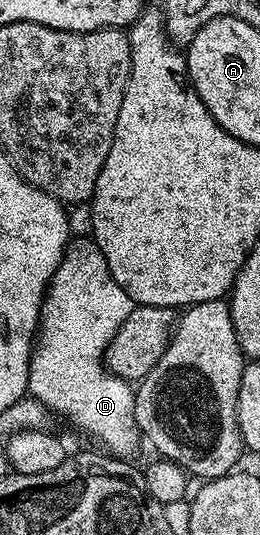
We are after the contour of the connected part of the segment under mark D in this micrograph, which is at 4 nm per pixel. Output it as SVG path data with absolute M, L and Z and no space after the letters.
M74 237L65 247L65 255L59 268L53 273L45 303L41 306L41 320L35 335L33 353L29 356L28 393L45 405L50 415L66 418L73 426L78 426L85 434L98 438L104 449L113 456L129 456L137 450L139 431L133 419L134 387L124 378L115 376L105 365L105 352L108 350L115 332L131 316L135 305L133 298L111 276L107 260L96 242L88 237Z

